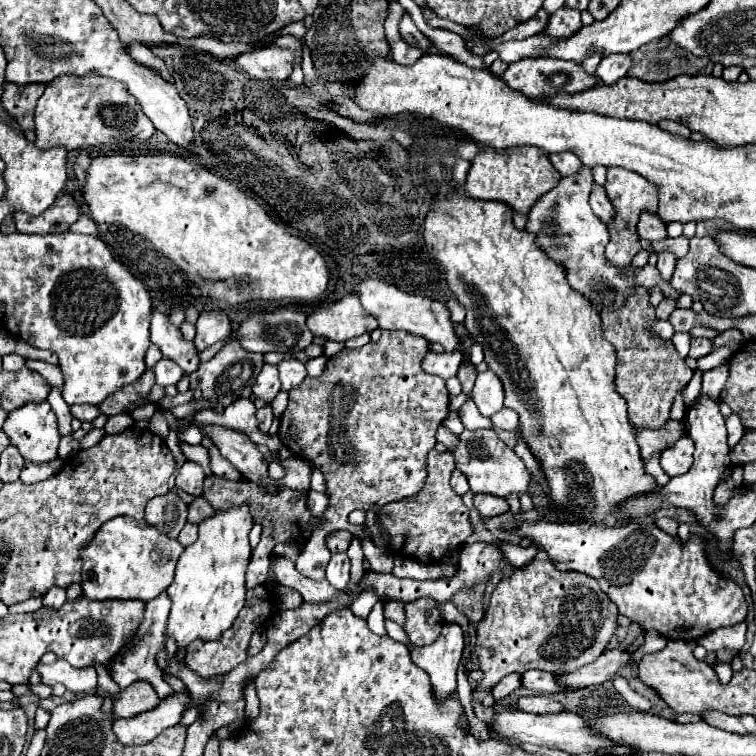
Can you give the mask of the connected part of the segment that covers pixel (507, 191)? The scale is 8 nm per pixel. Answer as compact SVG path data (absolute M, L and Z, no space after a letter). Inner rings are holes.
M508 148L508 152L488 152L480 150L468 170L464 184L464 194L474 200L496 200L508 204L514 212L528 214L532 204L554 188L560 174L552 168L548 156L540 148Z

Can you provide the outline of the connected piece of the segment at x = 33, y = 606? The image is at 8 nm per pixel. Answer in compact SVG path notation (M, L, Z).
M44 596L38 598L30 598L24 602L13 604L12 606L9 606L8 609L16 609L19 611L32 610L32 612L35 612L36 610L39 610L43 607L42 597Z

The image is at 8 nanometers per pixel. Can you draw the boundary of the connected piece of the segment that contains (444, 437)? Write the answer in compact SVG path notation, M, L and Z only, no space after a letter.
M440 426L440 428L438 428L438 432L436 432L436 440L438 440L440 444L444 444L448 450L460 444L459 438L456 438L446 426Z

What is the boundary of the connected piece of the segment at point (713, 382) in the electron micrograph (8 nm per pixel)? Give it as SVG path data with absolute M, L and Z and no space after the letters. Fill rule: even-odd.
M722 364L722 366L716 366L712 370L706 370L702 374L702 392L708 394L708 396L714 396L718 398L720 390L724 388L726 384L726 378L728 378L728 364Z

